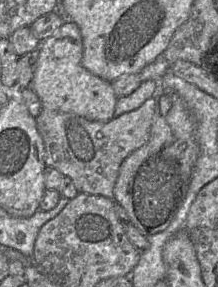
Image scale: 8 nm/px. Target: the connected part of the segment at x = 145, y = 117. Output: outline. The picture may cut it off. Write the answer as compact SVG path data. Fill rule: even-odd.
M151 97L139 108L107 122L91 121L72 113L42 108L35 119L44 141L46 166L69 177L78 193L112 199L122 162L149 138L157 101Z

